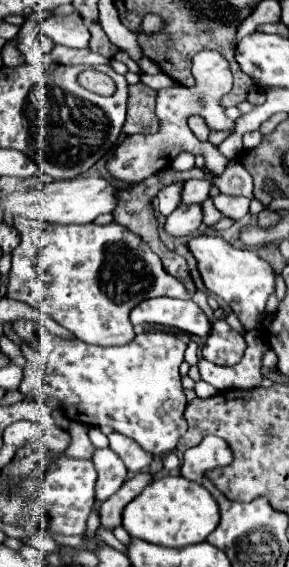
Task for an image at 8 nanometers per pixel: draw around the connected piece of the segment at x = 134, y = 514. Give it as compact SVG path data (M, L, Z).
M166 476L154 480L122 512L122 526L132 538L166 548L182 548L188 544L204 542L218 526L218 522L220 510L214 496L204 490L204 486L192 484L192 480L184 480L184 476Z

